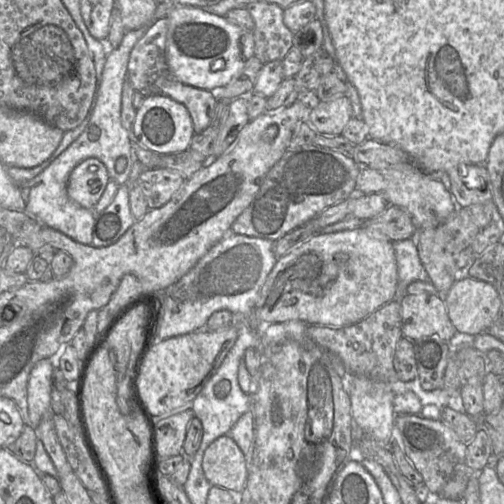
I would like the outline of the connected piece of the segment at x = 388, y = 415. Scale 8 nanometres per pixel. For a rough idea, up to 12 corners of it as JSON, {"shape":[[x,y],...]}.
{"shape":[[346,372],[354,426],[389,447],[396,394],[413,391],[423,406],[461,410],[460,394],[425,391]]}

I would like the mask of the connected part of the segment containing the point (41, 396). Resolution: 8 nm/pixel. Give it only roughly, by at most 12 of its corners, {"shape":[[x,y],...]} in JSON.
{"shape":[[50,360],[38,361],[28,379],[29,424],[34,430],[50,409]]}

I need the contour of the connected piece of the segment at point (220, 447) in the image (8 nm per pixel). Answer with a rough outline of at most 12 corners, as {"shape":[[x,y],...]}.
{"shape":[[229,435],[208,446],[202,468],[212,486],[241,494],[245,456]]}

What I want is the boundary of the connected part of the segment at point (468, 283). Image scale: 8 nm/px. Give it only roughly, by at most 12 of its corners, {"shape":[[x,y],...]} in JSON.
{"shape":[[459,276],[443,296],[460,335],[484,333],[501,307],[495,287]]}

